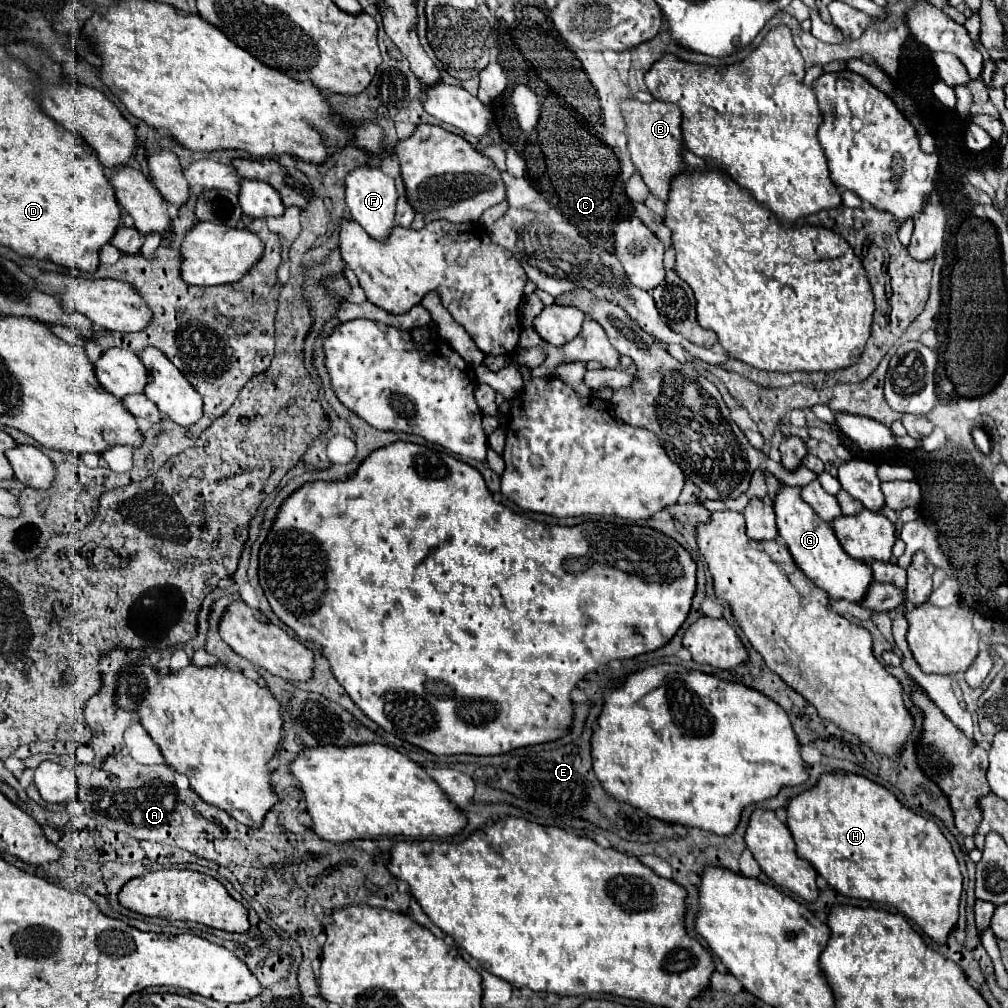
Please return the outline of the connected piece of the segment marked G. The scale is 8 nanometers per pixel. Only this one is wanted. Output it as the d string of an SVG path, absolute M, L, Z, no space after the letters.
M781 484L781 488L777 490L777 496L773 500L773 508L777 514L779 536L787 544L789 554L793 556L799 570L817 588L823 588L833 600L845 598L849 602L859 602L871 582L871 566L843 554L843 548L833 534L833 528L827 526L815 514L815 510L811 510L811 506L801 498L801 486Z

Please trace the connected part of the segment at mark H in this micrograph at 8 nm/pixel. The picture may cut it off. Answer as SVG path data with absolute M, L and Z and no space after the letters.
M837 770L821 774L813 788L789 798L787 826L793 834L797 856L807 860L831 888L851 898L891 904L935 942L943 944L947 940L949 930L957 924L963 878L949 840L933 820L925 820L911 812L895 798L893 792L865 776Z

